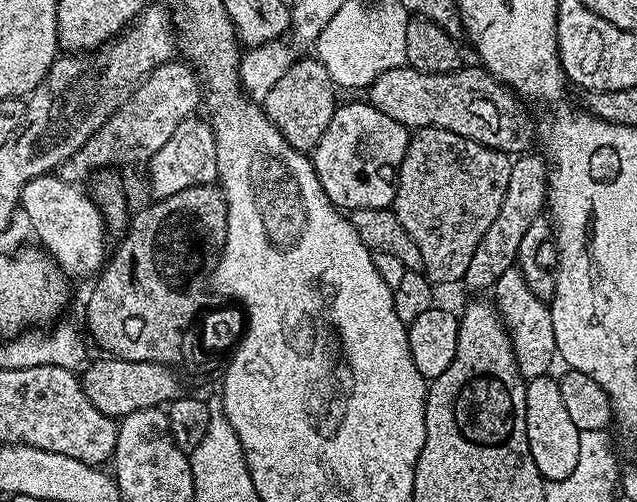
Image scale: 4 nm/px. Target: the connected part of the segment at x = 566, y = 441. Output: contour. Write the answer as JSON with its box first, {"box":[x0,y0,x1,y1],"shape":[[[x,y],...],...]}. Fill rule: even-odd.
{"box":[525,375,581,481],"shape":[[[554,375],[526,381],[525,394],[525,426],[529,434],[529,450],[533,454],[533,462],[537,462],[537,470],[544,481],[569,478],[577,467],[577,458],[581,454],[580,432],[573,422],[561,398],[561,386]]]}

